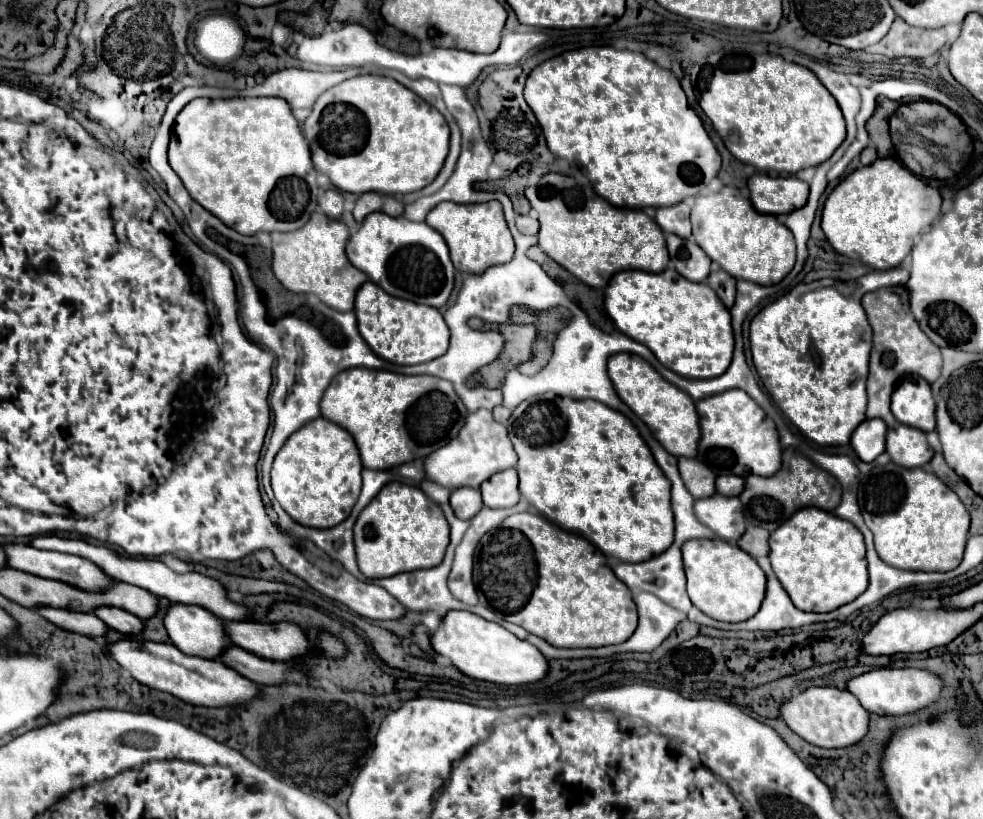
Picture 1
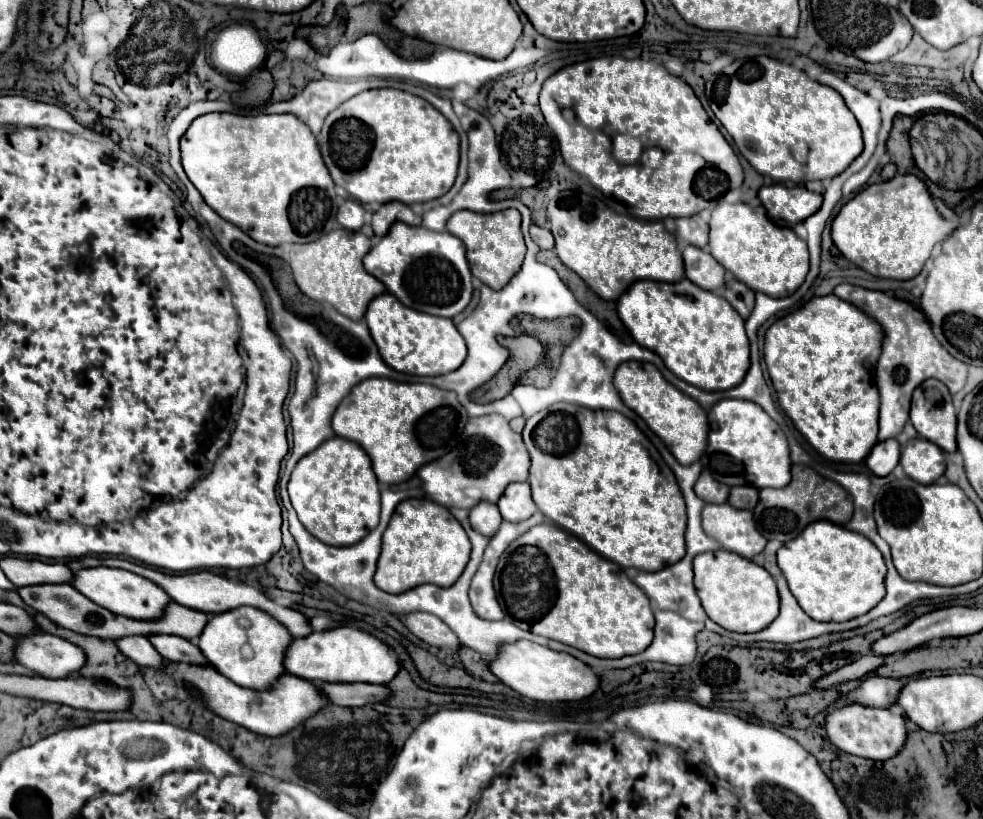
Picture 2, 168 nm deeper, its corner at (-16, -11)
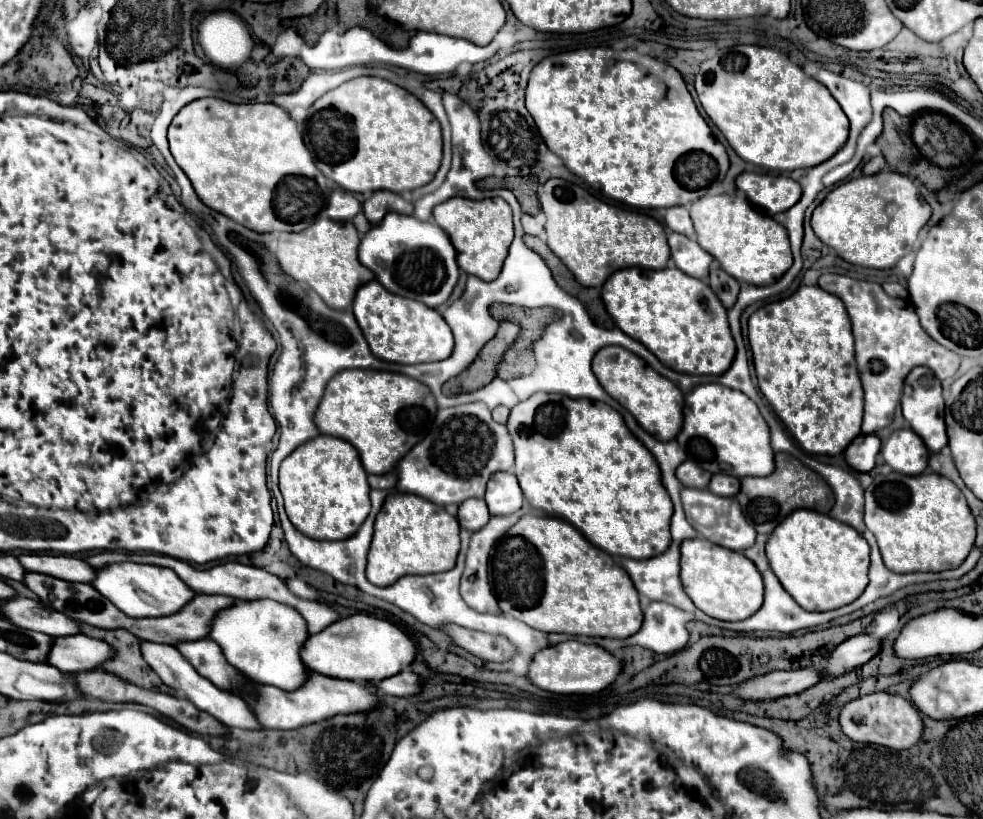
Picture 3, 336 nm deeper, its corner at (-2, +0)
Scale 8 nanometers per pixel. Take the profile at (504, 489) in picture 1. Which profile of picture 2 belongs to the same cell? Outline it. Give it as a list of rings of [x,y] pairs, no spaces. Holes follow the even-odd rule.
[[[528,482],[510,484],[498,500],[498,509],[502,518],[508,522],[522,522],[536,512],[536,504],[530,498]]]

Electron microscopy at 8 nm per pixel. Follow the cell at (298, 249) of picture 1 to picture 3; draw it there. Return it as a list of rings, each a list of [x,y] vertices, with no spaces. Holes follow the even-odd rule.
[[[318,217],[310,229],[302,233],[282,233],[278,241],[278,263],[284,273],[312,287],[328,307],[350,309],[358,287],[374,279],[374,273],[358,261],[360,237],[352,223],[338,223],[328,217]]]

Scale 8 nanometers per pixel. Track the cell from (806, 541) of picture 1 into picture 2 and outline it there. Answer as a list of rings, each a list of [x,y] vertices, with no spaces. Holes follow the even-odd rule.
[[[826,520],[808,524],[800,536],[782,544],[778,566],[802,610],[818,622],[846,622],[862,616],[886,594],[886,564],[880,550],[866,536]]]

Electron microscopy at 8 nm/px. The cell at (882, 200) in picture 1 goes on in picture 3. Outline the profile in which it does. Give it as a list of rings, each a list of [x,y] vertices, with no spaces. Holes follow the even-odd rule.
[[[880,171],[832,189],[814,209],[812,229],[822,243],[836,249],[838,257],[848,263],[872,269],[892,269],[912,251],[918,231],[926,225],[930,215],[930,205],[920,197],[910,177],[894,171]]]

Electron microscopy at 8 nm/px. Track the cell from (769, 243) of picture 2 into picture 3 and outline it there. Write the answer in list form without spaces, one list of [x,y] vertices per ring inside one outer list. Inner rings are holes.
[[[706,195],[692,203],[690,217],[698,235],[698,243],[706,249],[720,267],[738,281],[752,285],[776,283],[792,265],[790,239],[784,225],[772,217],[758,213],[744,197]]]

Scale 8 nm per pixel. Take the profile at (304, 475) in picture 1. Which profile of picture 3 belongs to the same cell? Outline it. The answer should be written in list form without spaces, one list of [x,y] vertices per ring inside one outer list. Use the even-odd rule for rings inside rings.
[[[318,435],[290,453],[280,467],[280,491],[288,519],[312,539],[352,537],[370,513],[370,485],[358,451],[344,439]]]

